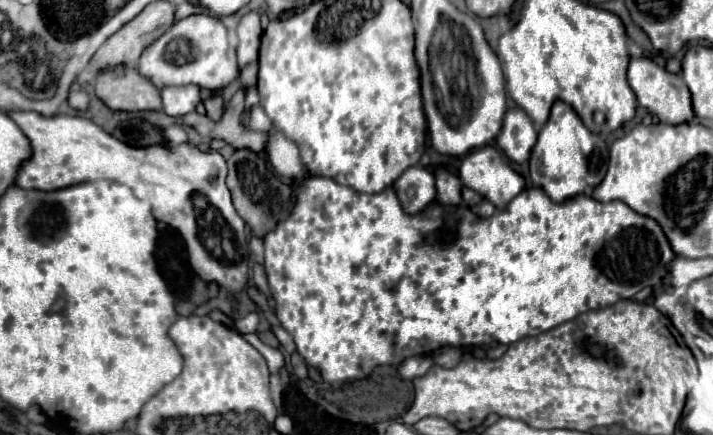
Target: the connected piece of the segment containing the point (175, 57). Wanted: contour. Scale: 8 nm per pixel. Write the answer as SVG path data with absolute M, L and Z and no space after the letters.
M197 14L175 22L153 46L149 46L139 60L139 72L145 74L157 88L195 84L199 88L207 88L209 92L219 92L239 78L241 68L223 22L209 14Z

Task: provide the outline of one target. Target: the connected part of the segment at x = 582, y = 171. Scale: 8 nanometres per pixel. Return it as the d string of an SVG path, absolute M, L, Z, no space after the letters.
M557 100L531 152L529 172L533 184L541 186L549 198L553 198L553 202L563 202L575 194L589 194L603 180L607 164L609 148L605 140L599 134L591 132L569 104Z

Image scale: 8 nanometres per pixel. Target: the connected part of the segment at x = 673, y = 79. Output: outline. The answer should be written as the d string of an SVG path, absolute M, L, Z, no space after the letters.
M631 58L629 68L627 68L627 80L631 90L637 96L639 106L647 108L651 114L655 114L661 122L687 122L693 118L693 108L691 108L691 98L689 98L689 88L685 86L683 78L679 74L671 74L665 68L657 66L649 58Z

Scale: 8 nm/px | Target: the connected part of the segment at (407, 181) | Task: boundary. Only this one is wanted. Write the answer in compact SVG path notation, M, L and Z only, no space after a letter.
M411 166L405 170L393 188L397 190L401 206L407 214L417 214L417 210L423 210L429 202L435 200L433 174L423 166Z

